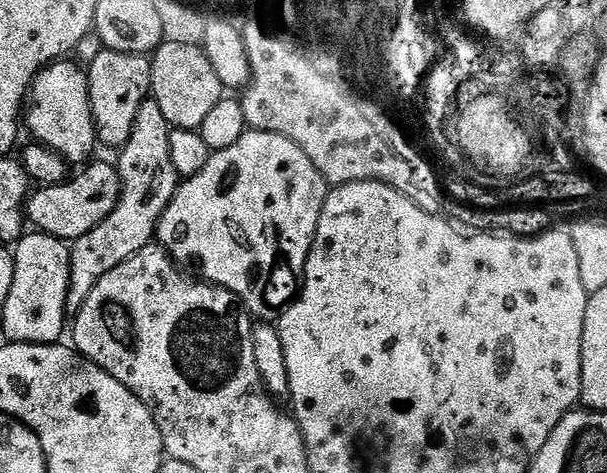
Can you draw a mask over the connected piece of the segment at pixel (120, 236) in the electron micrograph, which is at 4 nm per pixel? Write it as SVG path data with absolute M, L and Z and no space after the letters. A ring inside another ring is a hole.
M156 101L144 102L138 112L138 120L135 121L130 140L119 151L120 199L114 212L110 212L110 216L106 216L102 224L86 232L86 236L77 238L71 243L69 315L75 316L80 313L82 304L86 304L86 296L94 292L94 284L98 284L98 280L102 280L106 272L114 272L118 264L130 260L138 252L153 245L156 229L160 226L162 216L172 197L176 195L176 187L182 181L170 156L172 132L173 127L168 125L166 116L162 116L162 108Z

